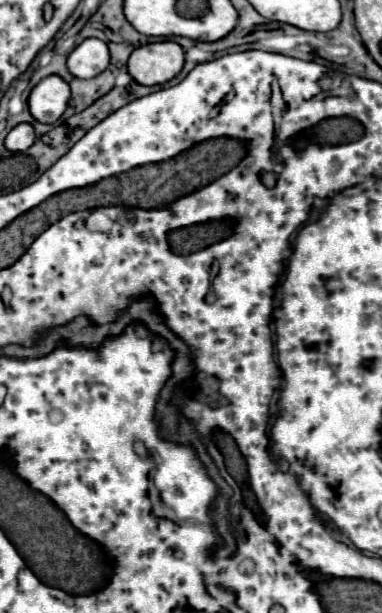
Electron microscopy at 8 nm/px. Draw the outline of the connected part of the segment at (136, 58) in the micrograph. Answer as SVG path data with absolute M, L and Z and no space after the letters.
M174 41L150 43L132 51L128 73L140 85L162 85L184 67L184 49Z

